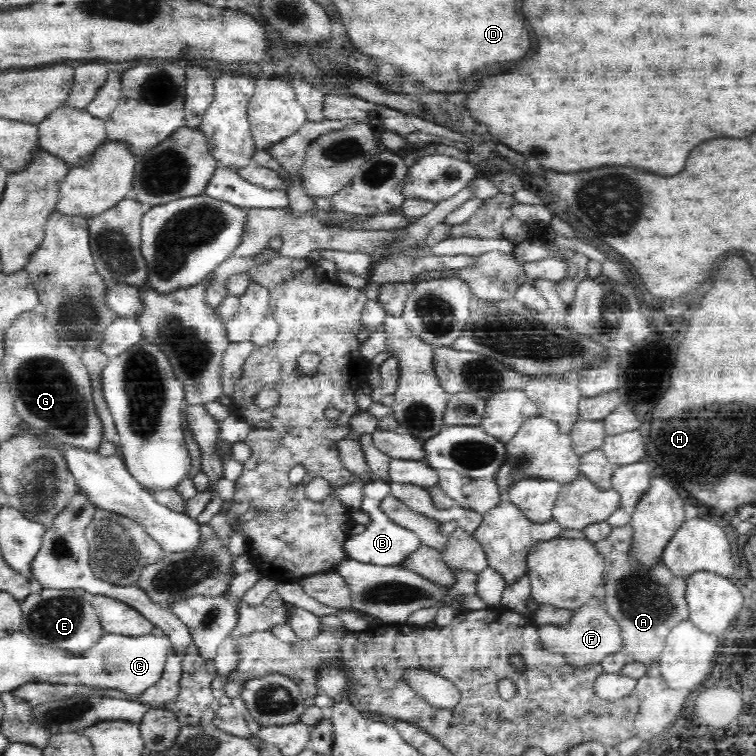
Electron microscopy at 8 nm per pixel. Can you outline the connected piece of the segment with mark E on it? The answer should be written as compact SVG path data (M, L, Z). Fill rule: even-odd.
M35 588L21 600L21 621L18 631L34 644L68 653L86 653L105 636L96 608L75 588Z

